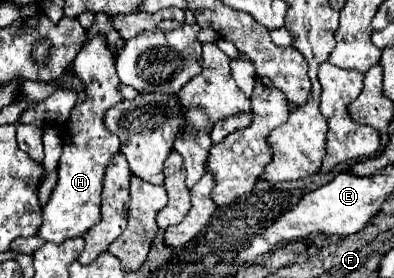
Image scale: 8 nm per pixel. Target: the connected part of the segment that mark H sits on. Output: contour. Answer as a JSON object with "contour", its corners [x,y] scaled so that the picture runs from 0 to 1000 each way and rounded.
{"contour":[[[259,129],[234,137],[213,158],[188,216],[188,259],[213,288],[213,360],[193,374],[178,403],[162,468],[162,540],[147,590],[147,662],[112,741],[112,799],[96,827],[96,849],[117,871],[162,871],[173,856],[208,849],[254,791],[254,698],[264,655],[264,604],[284,583],[284,561],[305,540],[305,504],[264,468],[259,417],[264,403],[310,360],[294,309],[305,302],[289,216],[279,180],[269,173],[269,144]]]}

